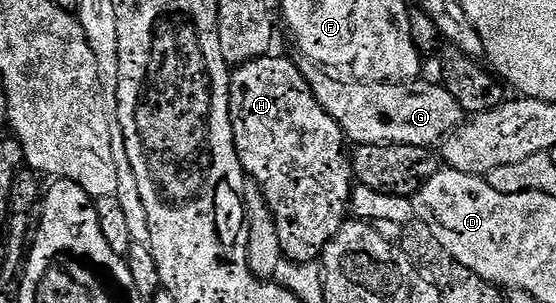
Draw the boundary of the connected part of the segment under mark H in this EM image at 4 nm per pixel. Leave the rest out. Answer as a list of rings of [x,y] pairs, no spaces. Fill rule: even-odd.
[[[273,57],[256,58],[250,62],[243,63],[243,65],[236,67],[232,71],[229,80],[229,119],[231,120],[231,128],[233,129],[233,139],[235,140],[235,148],[237,149],[239,160],[242,162],[242,168],[244,168],[246,175],[252,181],[254,178],[265,190],[264,205],[273,214],[274,222],[278,226],[279,240],[282,244],[284,257],[290,262],[316,263],[320,259],[321,251],[325,249],[326,244],[337,235],[339,228],[347,220],[347,211],[350,209],[350,201],[354,196],[355,187],[353,163],[347,150],[345,154],[345,146],[347,147],[346,134],[316,100],[312,88],[308,84],[308,80],[305,79],[302,67],[297,67],[295,63],[288,62],[285,58]]]

